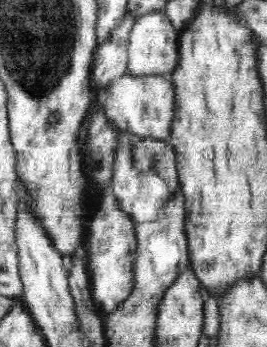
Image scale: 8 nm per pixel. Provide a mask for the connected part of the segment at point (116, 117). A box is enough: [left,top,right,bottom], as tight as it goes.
[102,73,175,139]

